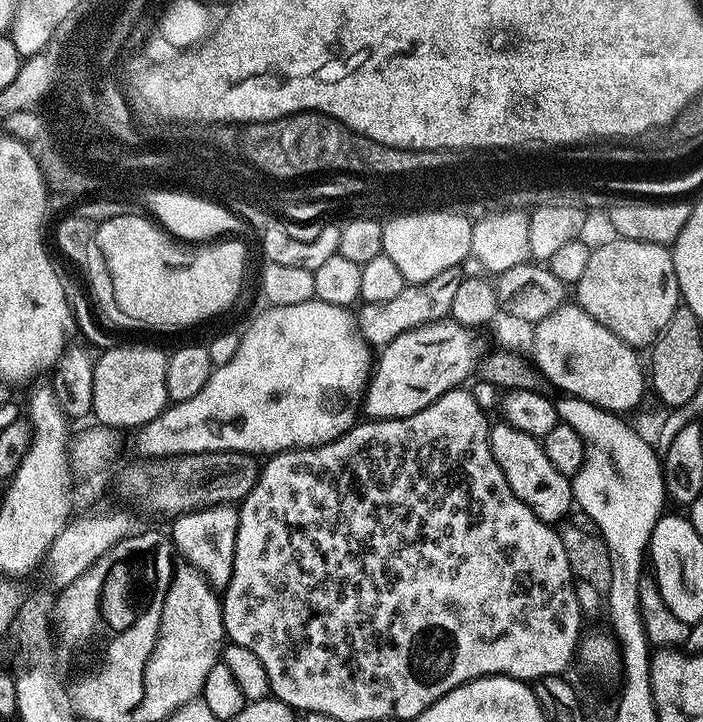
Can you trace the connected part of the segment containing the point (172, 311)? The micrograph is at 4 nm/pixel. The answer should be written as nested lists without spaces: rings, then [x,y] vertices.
[[[144,214],[118,215],[110,217],[98,224],[96,230],[96,241],[98,250],[102,250],[102,258],[108,267],[110,282],[114,282],[114,302],[118,302],[118,310],[129,321],[133,320],[136,324],[145,324],[148,328],[165,328],[166,331],[172,332],[175,328],[188,328],[191,324],[196,324],[199,320],[208,320],[211,316],[216,316],[219,312],[224,312],[236,300],[236,295],[240,292],[240,287],[244,284],[244,267],[248,264],[248,252],[244,249],[244,244],[240,238],[220,238],[215,242],[185,242],[167,232],[156,223],[155,219],[149,218]]]

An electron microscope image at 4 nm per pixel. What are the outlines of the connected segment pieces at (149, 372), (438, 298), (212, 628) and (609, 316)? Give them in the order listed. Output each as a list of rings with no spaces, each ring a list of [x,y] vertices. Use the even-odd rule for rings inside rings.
[[[120,344],[103,349],[95,357],[94,370],[94,402],[91,415],[96,416],[95,423],[109,430],[129,428],[135,430],[158,418],[160,413],[168,407],[170,401],[166,390],[166,366],[168,356],[160,348],[151,348],[148,344]]]
[[[460,268],[444,270],[435,278],[430,278],[421,284],[405,283],[402,294],[390,298],[390,302],[381,304],[361,303],[360,316],[358,312],[358,332],[369,345],[383,346],[394,338],[406,334],[424,324],[433,324],[445,319],[454,306],[454,293],[458,290],[462,272]]]
[[[180,552],[178,554],[178,574],[168,596],[168,608],[164,612],[160,646],[150,660],[146,672],[148,690],[162,690],[162,686],[172,686],[178,682],[188,682],[188,676],[196,672],[198,660],[210,660],[213,668],[221,659],[226,643],[224,634],[224,610],[217,589]]]
[[[611,239],[592,248],[590,262],[586,262],[586,270],[574,286],[574,300],[590,318],[602,322],[606,330],[618,334],[629,346],[647,349],[666,330],[666,322],[682,304],[672,253],[663,244]]]

